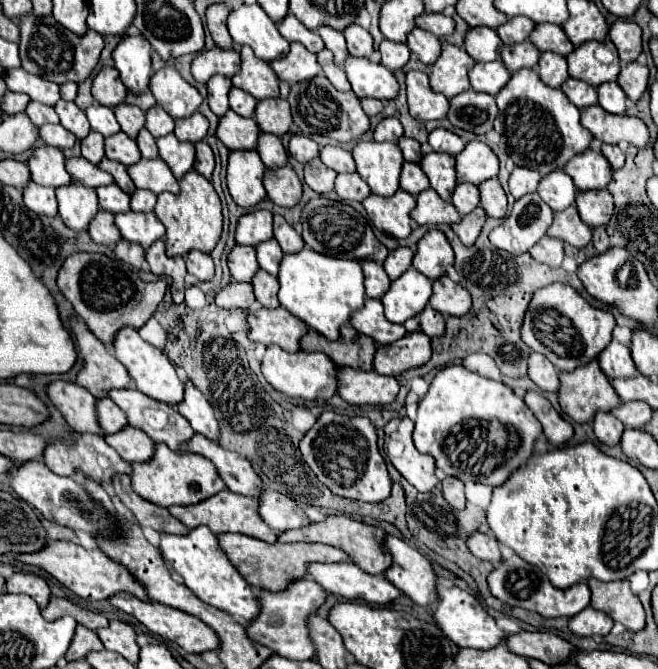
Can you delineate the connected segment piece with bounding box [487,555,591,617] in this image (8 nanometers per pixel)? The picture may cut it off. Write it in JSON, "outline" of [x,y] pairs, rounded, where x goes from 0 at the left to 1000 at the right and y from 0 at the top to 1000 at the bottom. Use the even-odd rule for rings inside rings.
{"outline":[[[780,830],[777,836],[764,836],[761,845],[740,859],[740,874],[746,889],[761,895],[764,901],[774,901],[777,907],[795,907],[813,913],[825,922],[871,922],[874,916],[895,907],[895,895],[898,895],[898,883],[889,871],[877,871],[862,880],[847,880],[837,874],[837,868],[825,854],[819,854],[813,845],[804,845],[789,830]]]}

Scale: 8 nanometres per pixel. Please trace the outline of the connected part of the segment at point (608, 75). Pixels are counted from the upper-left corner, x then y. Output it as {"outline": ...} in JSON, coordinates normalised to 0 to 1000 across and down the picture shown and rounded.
{"outline":[[[892,61],[880,70],[874,70],[865,82],[862,82],[862,94],[865,94],[865,112],[874,115],[874,118],[883,118],[883,121],[892,121],[895,127],[907,130],[919,121],[935,121],[944,100],[941,94],[929,94],[929,97],[919,97],[919,94],[910,94],[901,82],[904,70],[910,64],[907,61]]]}

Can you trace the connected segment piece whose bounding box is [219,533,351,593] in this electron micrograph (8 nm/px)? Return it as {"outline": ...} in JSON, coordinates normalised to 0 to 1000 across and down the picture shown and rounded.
{"outline":[[[342,797],[333,800],[333,815],[339,824],[351,833],[348,839],[357,845],[357,851],[369,859],[369,865],[391,880],[424,886],[427,880],[436,880],[442,868],[451,868],[464,862],[470,842],[518,842],[533,839],[530,830],[512,818],[503,815],[482,815],[482,812],[421,812],[409,815],[394,806],[363,800],[363,797]]]}

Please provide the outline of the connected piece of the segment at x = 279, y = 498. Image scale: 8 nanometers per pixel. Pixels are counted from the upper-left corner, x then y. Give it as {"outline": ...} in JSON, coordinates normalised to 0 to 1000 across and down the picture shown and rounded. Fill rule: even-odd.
{"outline":[[[400,731],[400,740],[394,743],[394,767],[418,797],[473,785],[473,776],[451,758],[445,746],[409,731]]]}

